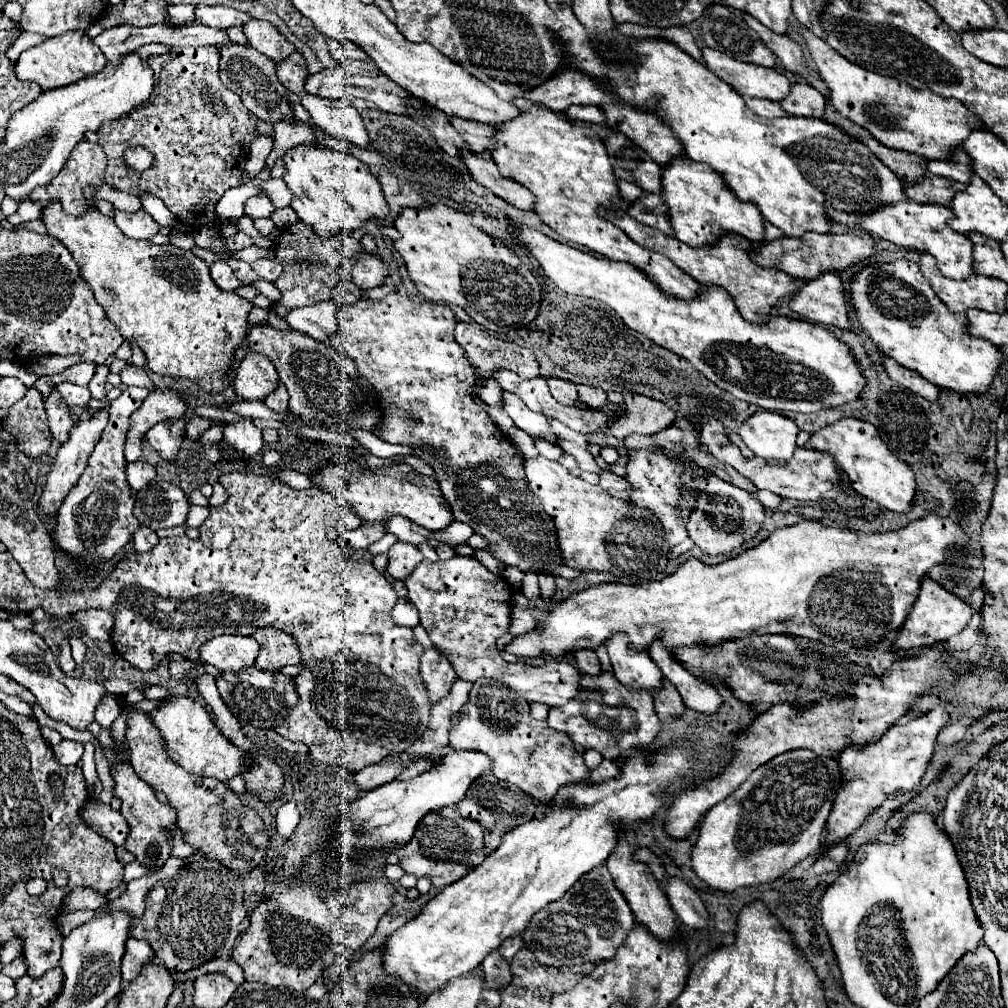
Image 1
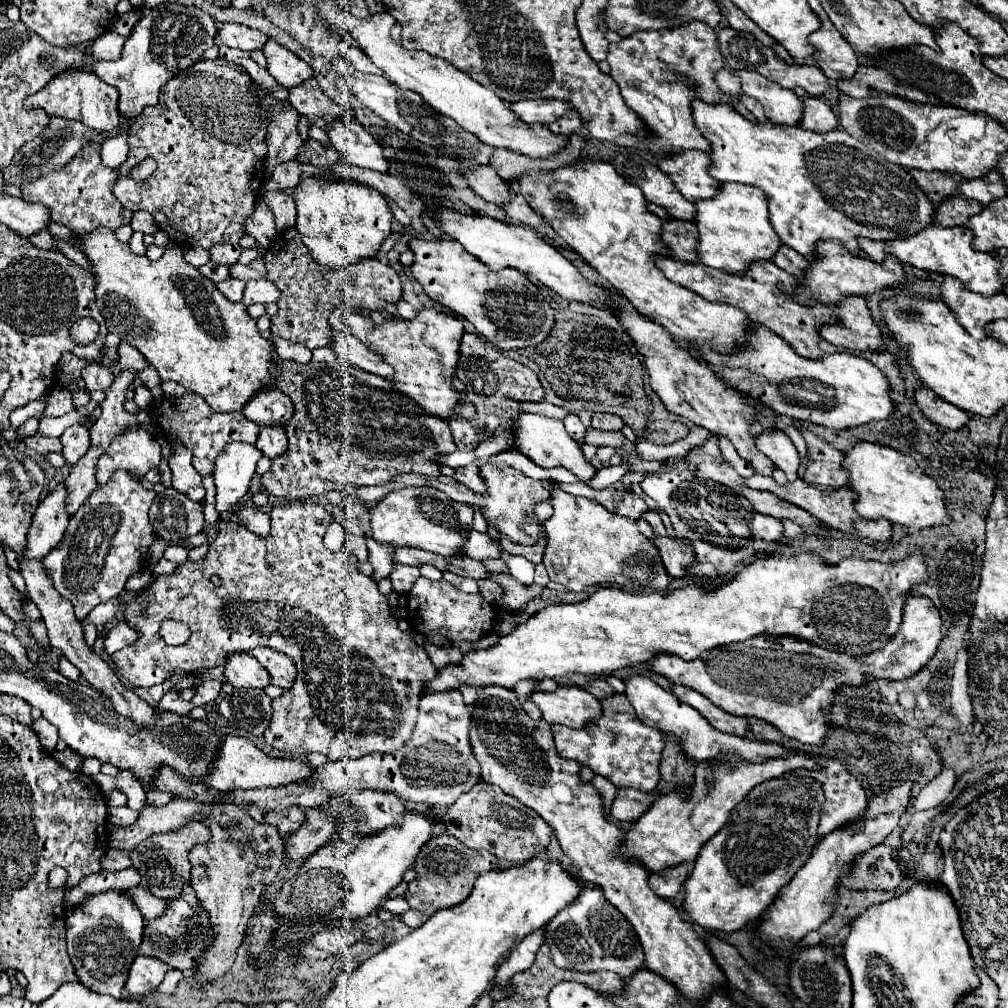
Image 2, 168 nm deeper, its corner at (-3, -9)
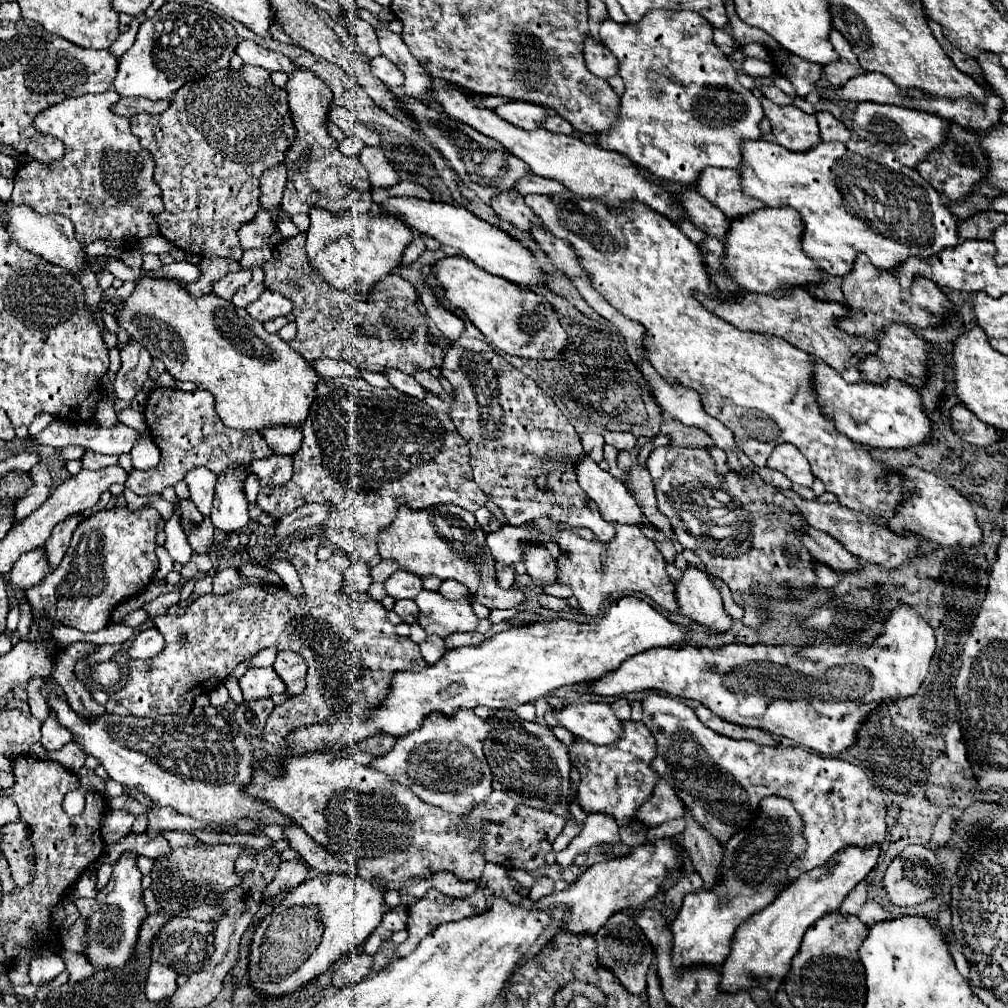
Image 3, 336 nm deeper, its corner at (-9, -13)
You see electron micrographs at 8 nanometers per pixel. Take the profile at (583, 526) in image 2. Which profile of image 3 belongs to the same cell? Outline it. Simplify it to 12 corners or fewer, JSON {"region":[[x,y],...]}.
{"region":[[636,525],[612,541],[560,531],[558,583],[586,615],[646,593],[676,611],[664,557]]}

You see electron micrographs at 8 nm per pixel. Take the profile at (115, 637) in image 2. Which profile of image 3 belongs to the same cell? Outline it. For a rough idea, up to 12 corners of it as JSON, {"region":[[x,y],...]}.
{"region":[[156,627],[140,631],[128,647],[130,659],[150,659],[164,649]]}

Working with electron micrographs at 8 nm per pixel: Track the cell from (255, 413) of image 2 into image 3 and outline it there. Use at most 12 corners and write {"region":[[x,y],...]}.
{"region":[[274,425],[260,433],[280,455],[294,455],[302,443],[296,425]]}

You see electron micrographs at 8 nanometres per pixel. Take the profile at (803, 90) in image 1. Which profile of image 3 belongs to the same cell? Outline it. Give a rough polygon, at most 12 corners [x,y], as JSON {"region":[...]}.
{"region":[[818,111],[822,141],[848,141],[850,131],[832,113]]}

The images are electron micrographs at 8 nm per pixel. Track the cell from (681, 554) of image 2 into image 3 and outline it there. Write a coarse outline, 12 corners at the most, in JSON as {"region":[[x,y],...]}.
{"region":[[696,565],[674,581],[678,607],[714,633],[730,629],[718,589]]}

